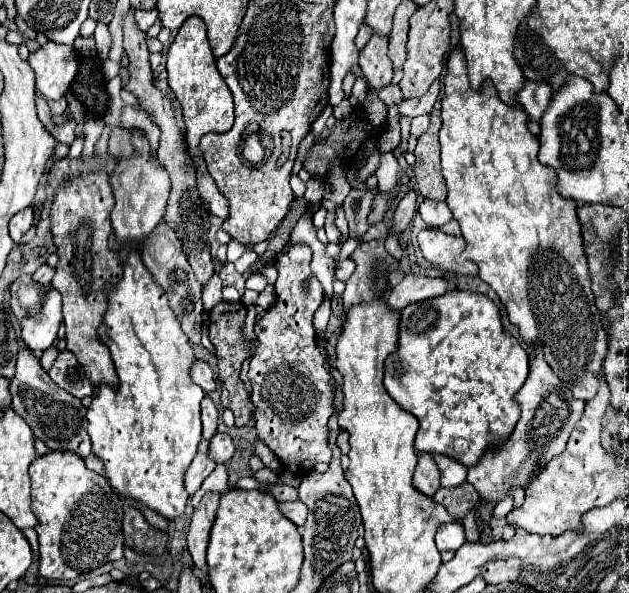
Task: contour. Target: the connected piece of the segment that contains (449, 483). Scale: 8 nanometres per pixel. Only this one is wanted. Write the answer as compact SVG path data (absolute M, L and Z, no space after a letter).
M431 454L439 472L441 472L441 486L445 488L453 488L461 482L465 482L465 472L467 468L463 464L457 464L455 460L449 460L447 456L441 456L441 454Z

